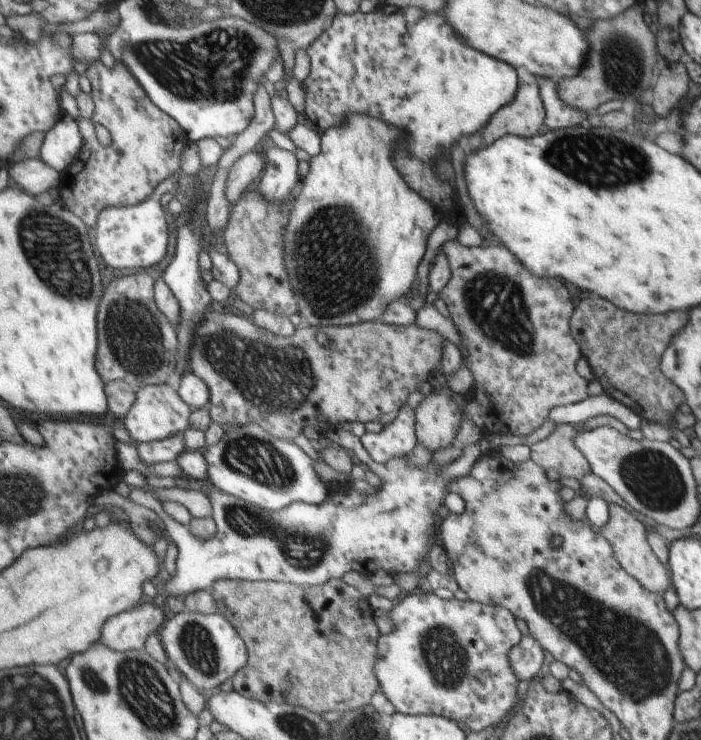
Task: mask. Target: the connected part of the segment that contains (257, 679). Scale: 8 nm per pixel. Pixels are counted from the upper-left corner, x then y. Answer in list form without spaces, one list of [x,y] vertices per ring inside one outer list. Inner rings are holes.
[[[221,578],[210,587],[219,613],[233,624],[239,636],[247,644],[248,666],[239,670],[232,678],[235,692],[259,702],[278,701],[300,705],[316,713],[353,712],[354,708],[365,708],[371,704],[371,696],[378,691],[376,677],[377,662],[377,617],[369,600],[349,586],[345,580],[329,580],[320,587],[289,585],[282,580],[233,580]],[[345,692],[349,692],[349,710],[345,710]]]

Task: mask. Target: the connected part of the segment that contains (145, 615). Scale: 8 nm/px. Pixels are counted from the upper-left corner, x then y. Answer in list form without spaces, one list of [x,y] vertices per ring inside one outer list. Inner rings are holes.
[[[149,600],[133,610],[112,616],[101,633],[103,644],[115,652],[141,650],[151,634],[159,634],[169,614],[166,608],[154,606]]]

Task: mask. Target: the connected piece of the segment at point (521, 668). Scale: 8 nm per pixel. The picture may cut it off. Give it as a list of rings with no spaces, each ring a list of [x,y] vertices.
[[[530,635],[522,637],[520,642],[511,648],[508,659],[511,661],[517,680],[529,682],[539,672],[543,660],[545,660],[543,649]]]

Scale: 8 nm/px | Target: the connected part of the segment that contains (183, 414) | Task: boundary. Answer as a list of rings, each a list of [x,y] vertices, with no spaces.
[[[169,384],[149,385],[137,390],[137,402],[123,419],[125,428],[131,436],[131,442],[155,442],[169,436],[185,432],[189,428],[193,408],[181,398],[178,390]]]

